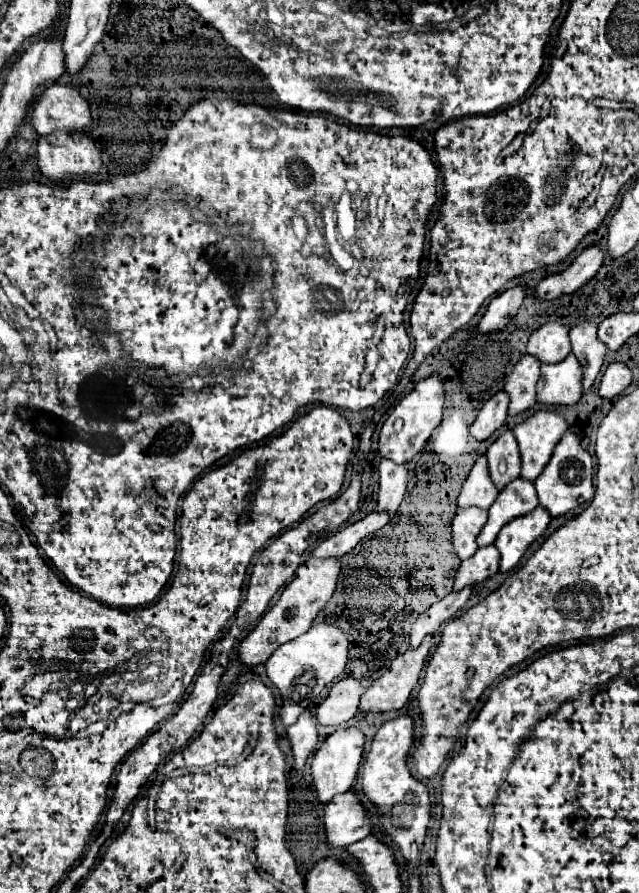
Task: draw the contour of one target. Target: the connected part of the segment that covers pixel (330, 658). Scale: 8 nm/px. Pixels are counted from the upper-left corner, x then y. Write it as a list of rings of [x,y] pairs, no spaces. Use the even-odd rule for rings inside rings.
[[[314,623],[304,635],[280,645],[264,663],[266,675],[270,681],[280,689],[282,695],[282,709],[280,717],[284,725],[296,723],[298,715],[312,707],[316,701],[322,699],[328,685],[344,673],[348,661],[350,641],[346,633],[330,623]]]

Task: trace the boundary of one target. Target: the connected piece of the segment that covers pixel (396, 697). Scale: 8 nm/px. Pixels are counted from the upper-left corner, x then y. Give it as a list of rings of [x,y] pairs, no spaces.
[[[426,635],[420,647],[408,649],[404,655],[398,655],[390,663],[390,671],[386,671],[364,691],[364,695],[360,697],[360,711],[380,713],[402,709],[410,697],[410,691],[418,683],[420,671],[432,645],[434,635]]]

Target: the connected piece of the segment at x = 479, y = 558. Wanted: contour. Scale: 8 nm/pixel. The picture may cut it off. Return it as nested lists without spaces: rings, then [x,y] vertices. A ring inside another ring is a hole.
[[[486,545],[480,547],[470,559],[464,559],[460,563],[460,569],[454,579],[454,589],[462,589],[466,585],[476,585],[488,577],[492,577],[498,571],[500,565],[500,553],[496,545]]]

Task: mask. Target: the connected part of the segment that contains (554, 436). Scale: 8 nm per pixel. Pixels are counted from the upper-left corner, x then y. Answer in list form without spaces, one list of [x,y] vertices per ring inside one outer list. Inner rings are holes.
[[[540,409],[514,427],[522,455],[522,477],[534,481],[548,463],[554,445],[566,431],[568,423],[558,411]]]

